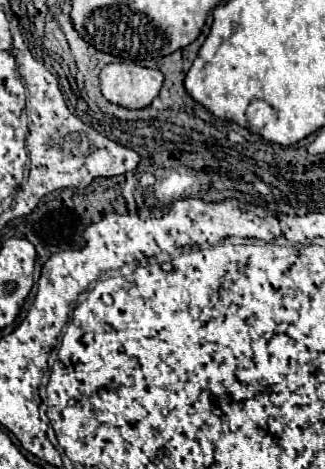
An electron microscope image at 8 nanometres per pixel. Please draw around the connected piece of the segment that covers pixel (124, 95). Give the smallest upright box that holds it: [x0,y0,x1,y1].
[99,62,163,108]

